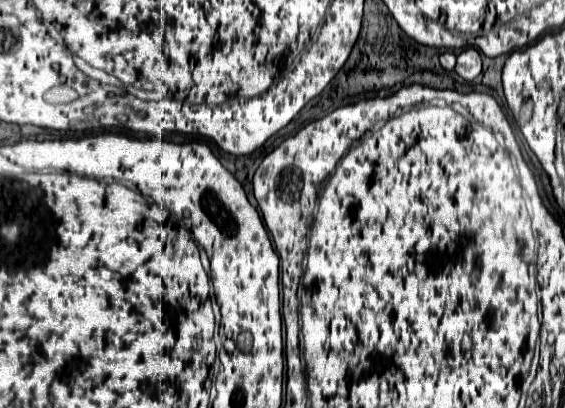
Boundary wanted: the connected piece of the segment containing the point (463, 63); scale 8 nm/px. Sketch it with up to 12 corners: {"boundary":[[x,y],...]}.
{"boundary":[[473,47],[457,55],[455,73],[465,81],[481,73],[481,55]]}

